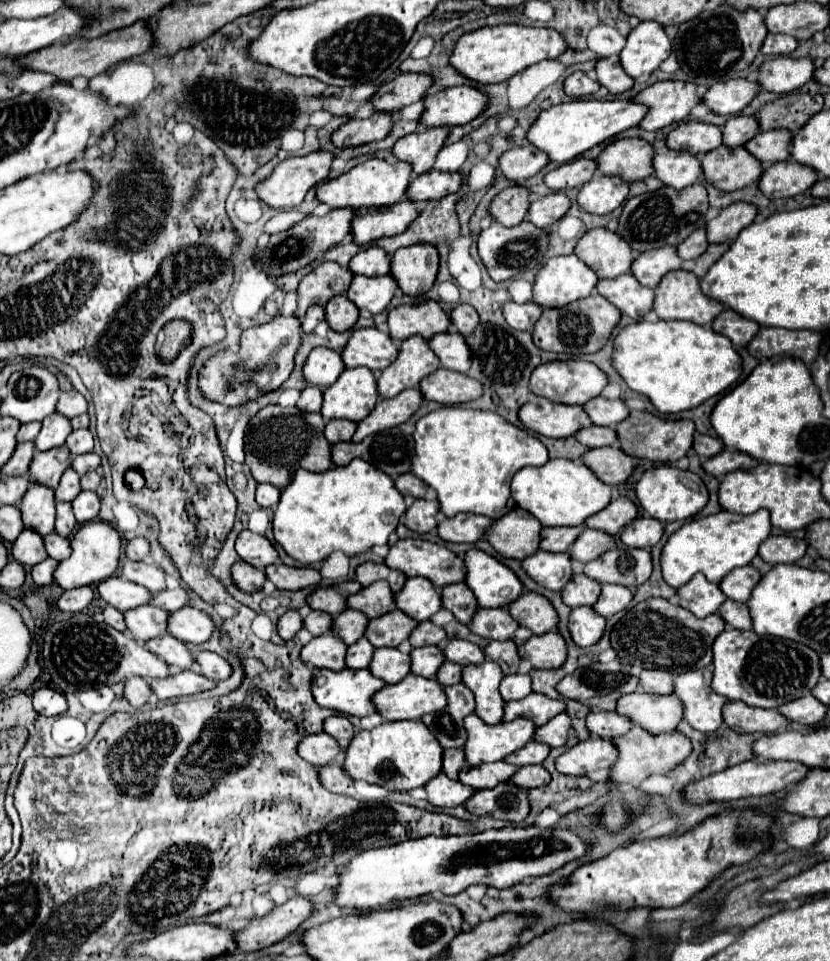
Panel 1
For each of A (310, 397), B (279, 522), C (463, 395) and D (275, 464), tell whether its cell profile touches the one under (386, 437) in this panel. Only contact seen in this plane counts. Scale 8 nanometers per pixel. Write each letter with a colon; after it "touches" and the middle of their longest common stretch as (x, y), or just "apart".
A: apart
B: touches (370, 464)
C: apart
D: touches (331, 456)

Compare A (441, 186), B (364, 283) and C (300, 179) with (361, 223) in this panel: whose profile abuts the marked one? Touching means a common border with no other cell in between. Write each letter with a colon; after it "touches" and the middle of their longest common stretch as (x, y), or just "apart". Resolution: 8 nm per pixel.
A: touches (411, 199)
B: apart
C: apart

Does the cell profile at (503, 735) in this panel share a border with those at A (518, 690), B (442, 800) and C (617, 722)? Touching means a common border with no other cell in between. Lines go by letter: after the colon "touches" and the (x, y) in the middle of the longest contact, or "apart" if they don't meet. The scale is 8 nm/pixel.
A: apart
B: apart
C: apart

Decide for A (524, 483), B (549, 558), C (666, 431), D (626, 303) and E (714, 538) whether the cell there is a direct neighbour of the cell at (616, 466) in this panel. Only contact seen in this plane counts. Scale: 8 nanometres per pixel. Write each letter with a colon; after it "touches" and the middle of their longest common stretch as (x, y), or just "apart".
A: touches (596, 474)
B: apart
C: touches (629, 454)
D: apart
E: apart

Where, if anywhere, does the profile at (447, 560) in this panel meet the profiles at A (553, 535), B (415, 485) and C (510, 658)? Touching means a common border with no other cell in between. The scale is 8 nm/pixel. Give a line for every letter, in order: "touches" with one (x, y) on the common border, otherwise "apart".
A: apart
B: apart
C: apart

